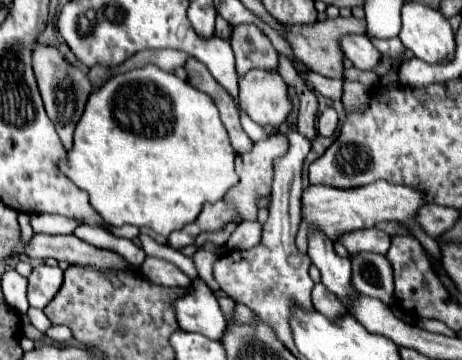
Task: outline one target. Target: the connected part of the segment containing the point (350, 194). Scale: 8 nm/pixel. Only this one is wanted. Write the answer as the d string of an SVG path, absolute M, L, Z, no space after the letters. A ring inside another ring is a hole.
M375 181L369 185L357 187L357 189L335 189L335 187L325 187L325 185L311 185L303 191L303 199L301 199L303 221L297 233L297 247L301 253L307 251L307 227L309 225L317 227L329 239L335 241L341 233L347 233L353 229L375 227L381 221L399 221L399 223L405 223L409 231L413 231L413 235L440 265L441 251L437 241L425 231L419 231L419 227L415 227L415 211L419 211L423 203L427 201L425 201L425 195L421 195L421 191L407 187L407 185L387 183L387 181Z

